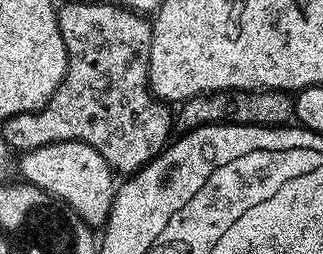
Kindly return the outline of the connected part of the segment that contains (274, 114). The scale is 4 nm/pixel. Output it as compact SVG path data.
M274 88L202 92L182 101L178 108L179 113L178 110L174 113L173 124L180 133L210 124L248 124L258 128L282 128L292 123L287 116L296 119L292 93L280 92Z

